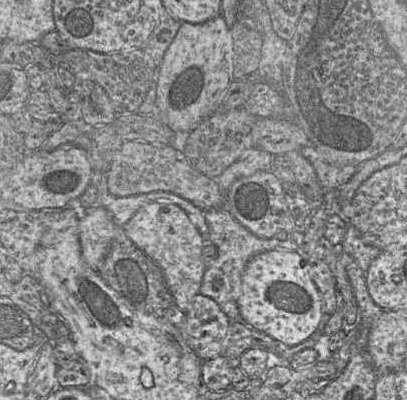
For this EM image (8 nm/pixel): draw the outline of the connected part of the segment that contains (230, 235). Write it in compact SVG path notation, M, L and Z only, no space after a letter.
M225 206L204 210L210 233L210 242L217 248L217 257L204 272L200 293L213 299L231 321L240 321L238 299L242 290L242 276L247 264L257 255L272 250L297 249L294 238L280 241L276 238L261 238L239 223Z

